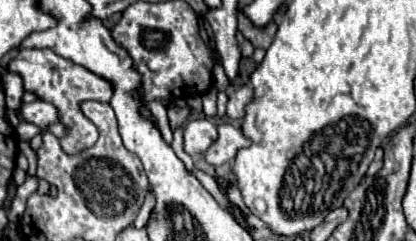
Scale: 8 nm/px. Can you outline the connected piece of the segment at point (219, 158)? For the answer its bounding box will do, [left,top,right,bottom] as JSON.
[206,123,246,165]

